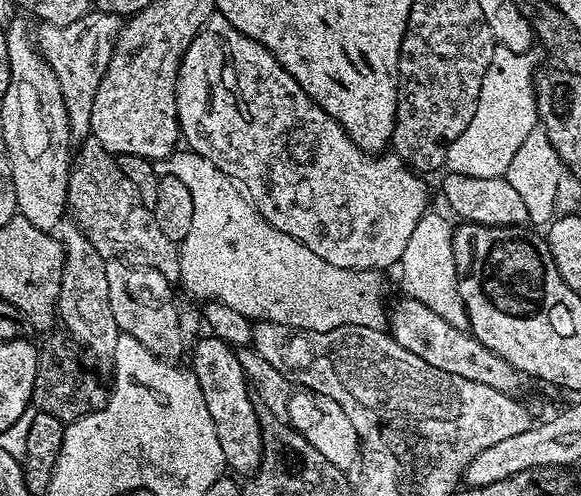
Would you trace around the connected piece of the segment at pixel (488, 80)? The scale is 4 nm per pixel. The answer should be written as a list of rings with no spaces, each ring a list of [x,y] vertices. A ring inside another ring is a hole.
[[[497,44],[491,65],[486,69],[477,108],[470,125],[448,145],[446,167],[449,172],[474,178],[504,176],[514,153],[530,131],[538,127],[534,70],[528,57]]]

